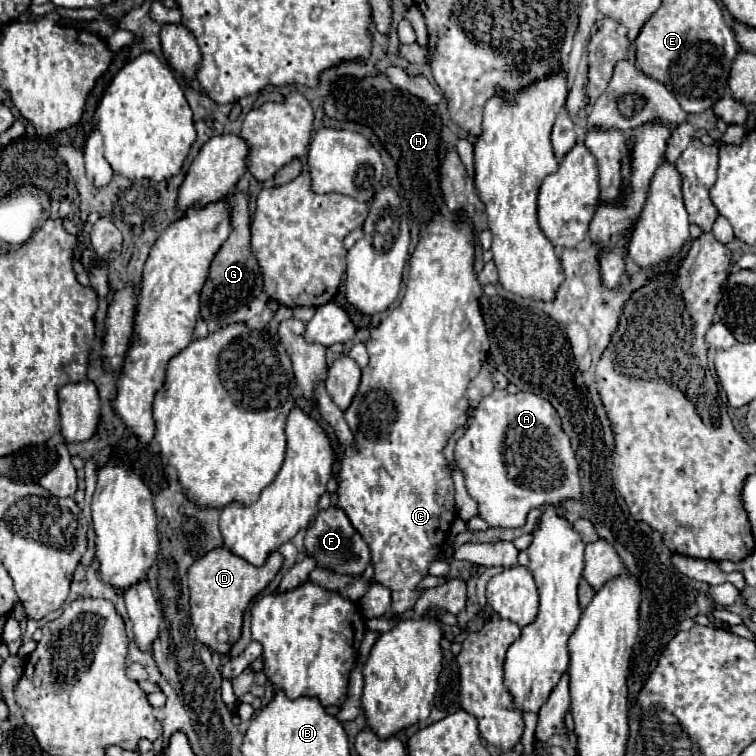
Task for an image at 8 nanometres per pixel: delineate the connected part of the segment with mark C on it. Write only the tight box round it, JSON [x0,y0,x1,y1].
[338,214,488,616]

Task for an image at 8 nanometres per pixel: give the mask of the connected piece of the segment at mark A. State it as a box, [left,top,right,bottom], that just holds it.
[454,390,580,528]

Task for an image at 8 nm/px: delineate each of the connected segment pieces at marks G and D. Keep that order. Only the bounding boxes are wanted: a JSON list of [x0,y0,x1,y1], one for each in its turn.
[[200,192,264,324],[188,546,284,654]]

